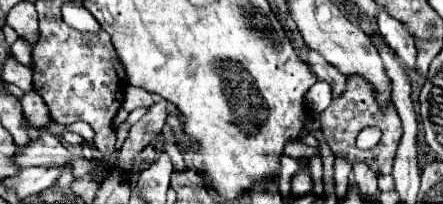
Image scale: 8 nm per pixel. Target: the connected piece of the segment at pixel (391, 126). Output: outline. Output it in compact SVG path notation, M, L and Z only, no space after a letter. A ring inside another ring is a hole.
M360 75L346 77L344 95L336 97L330 103L330 107L326 111L322 111L320 123L322 123L322 133L324 133L332 153L336 157L350 161L352 165L364 161L376 175L390 175L392 173L392 161L394 161L396 147L398 147L398 141L402 135L400 117L396 115L396 107L392 103L388 103L388 111L380 111L380 105L376 103L376 95L372 95L372 87L368 87L368 83L364 83L364 79L360 79ZM364 127L378 127L382 131L380 143L370 151L360 151L356 147L356 135Z

